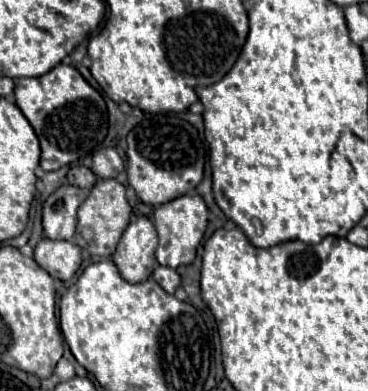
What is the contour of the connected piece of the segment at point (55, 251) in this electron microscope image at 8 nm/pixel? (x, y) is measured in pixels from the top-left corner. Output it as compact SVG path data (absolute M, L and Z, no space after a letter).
M42 238L34 248L34 260L52 276L62 282L72 280L82 264L80 248L68 240Z

